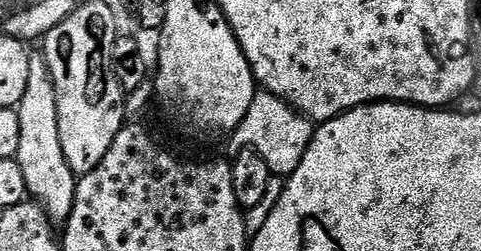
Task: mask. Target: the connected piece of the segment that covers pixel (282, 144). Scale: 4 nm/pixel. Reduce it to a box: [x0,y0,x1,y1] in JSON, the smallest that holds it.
[232,91,314,179]

